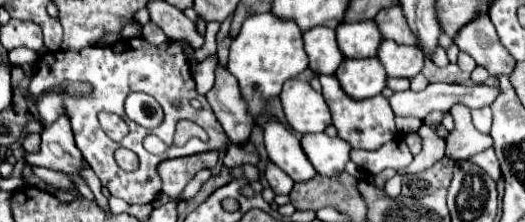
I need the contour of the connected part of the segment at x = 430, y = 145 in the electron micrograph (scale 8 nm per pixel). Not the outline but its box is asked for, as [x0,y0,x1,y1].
[398,126,446,174]

